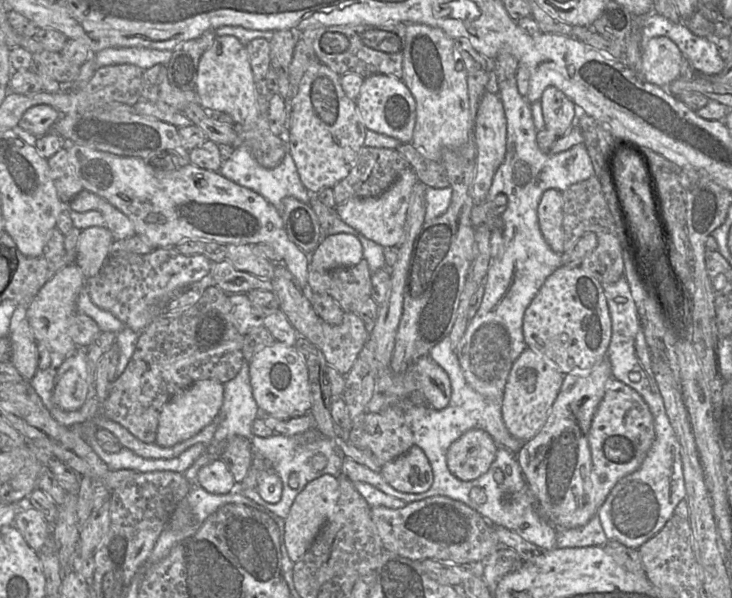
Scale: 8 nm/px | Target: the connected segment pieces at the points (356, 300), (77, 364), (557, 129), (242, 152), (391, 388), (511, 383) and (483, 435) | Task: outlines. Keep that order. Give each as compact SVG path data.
M364 258L350 268L326 272L316 271L308 264L309 291L328 294L344 312L357 313L362 304L371 297L371 275Z
M77 348L57 369L54 378L53 403L65 411L80 409L90 391L86 349Z
M548 86L539 101L542 106L545 129L558 137L576 125L578 106L555 86Z
M240 145L233 150L231 156L222 162L219 173L228 180L253 190L267 199L283 218L285 197L294 197L297 200L309 204L310 192L302 184L294 160L287 151L283 161L277 167L267 169L262 167L253 157L248 147Z
M427 355L413 361L403 372L395 373L390 367L380 369L376 379L376 392L389 396L408 397L414 391L420 391L427 404L435 410L442 410L449 404L451 384L447 373Z
M526 348L510 370L502 399L503 422L512 437L527 442L544 426L560 391L564 374L539 352Z
M470 429L448 448L448 469L459 480L475 480L489 470L498 447L486 431Z

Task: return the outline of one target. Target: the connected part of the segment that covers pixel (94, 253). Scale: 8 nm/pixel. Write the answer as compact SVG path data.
M94 226L81 230L77 241L75 263L85 279L98 274L113 241L114 238L106 227Z

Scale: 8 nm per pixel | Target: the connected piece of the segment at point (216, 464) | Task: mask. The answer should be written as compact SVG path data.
M216 459L200 468L198 484L213 494L228 494L237 487L232 473L222 459Z

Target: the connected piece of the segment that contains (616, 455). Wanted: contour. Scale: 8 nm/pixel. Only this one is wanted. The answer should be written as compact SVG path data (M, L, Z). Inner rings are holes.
M615 378L608 379L604 396L596 409L588 433L593 501L597 510L616 483L641 466L654 439L653 417L643 398Z

